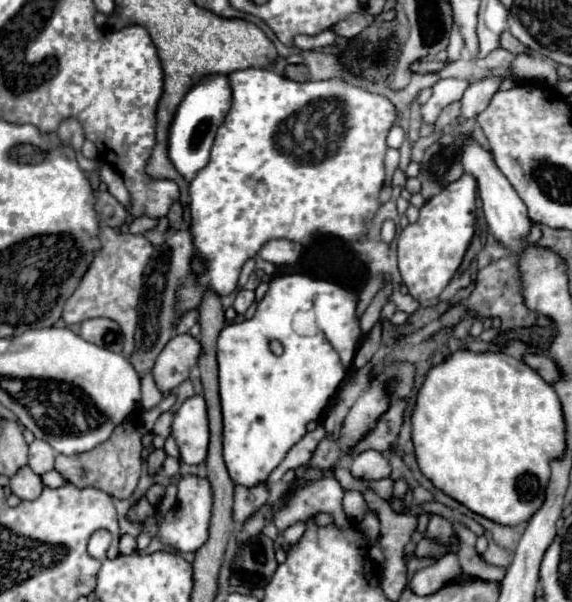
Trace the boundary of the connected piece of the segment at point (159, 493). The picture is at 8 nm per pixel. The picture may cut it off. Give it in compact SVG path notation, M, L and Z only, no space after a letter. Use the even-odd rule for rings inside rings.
M153 484L146 492L145 496L152 505L158 505L165 495L165 487Z

